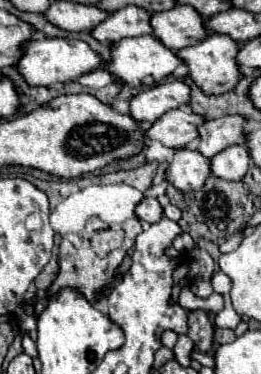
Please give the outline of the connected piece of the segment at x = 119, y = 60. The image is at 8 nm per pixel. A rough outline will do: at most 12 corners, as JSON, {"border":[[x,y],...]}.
{"border":[[154,35],[126,37],[104,69],[120,85],[148,87],[182,61]]}

